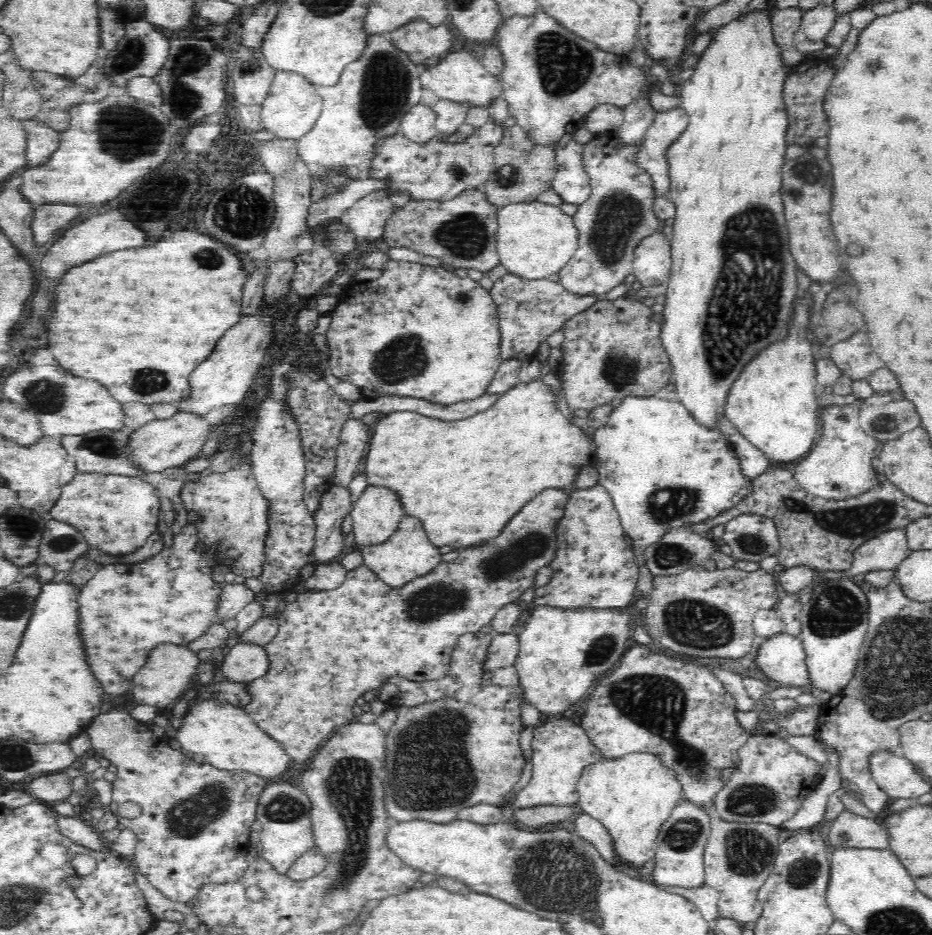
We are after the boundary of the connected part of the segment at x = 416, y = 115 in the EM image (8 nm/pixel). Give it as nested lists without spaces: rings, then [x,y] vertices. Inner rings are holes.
[[[416,104],[400,120],[399,128],[406,138],[414,142],[429,141],[436,136],[435,113],[424,104]]]

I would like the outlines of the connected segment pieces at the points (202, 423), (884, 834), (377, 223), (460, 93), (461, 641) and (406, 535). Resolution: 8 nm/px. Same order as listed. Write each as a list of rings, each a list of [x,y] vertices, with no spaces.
[[[178,408],[168,418],[154,418],[131,433],[128,442],[129,458],[148,473],[184,466],[201,453],[213,427],[204,415]]]
[[[845,809],[838,814],[828,828],[832,846],[851,846],[888,849],[889,836],[886,828],[877,821],[864,818]]]
[[[372,189],[365,195],[353,202],[348,208],[344,209],[337,218],[341,226],[345,226],[350,234],[360,240],[378,240],[382,236],[385,220],[391,215],[395,207],[390,202],[389,194],[382,189]]]
[[[448,52],[436,60],[436,64],[421,64],[419,79],[423,88],[434,92],[441,100],[468,101],[471,107],[488,108],[489,102],[502,94],[499,78],[487,73],[478,59],[466,52]]]
[[[478,631],[464,633],[457,638],[449,664],[452,696],[456,696],[457,699],[470,699],[484,684],[481,662],[490,644],[491,635]]]
[[[410,515],[402,518],[402,522],[398,524],[398,530],[394,530],[385,541],[362,545],[358,549],[363,556],[363,563],[373,570],[386,585],[392,587],[402,586],[415,576],[434,570],[442,556],[438,547],[430,542],[421,521]]]

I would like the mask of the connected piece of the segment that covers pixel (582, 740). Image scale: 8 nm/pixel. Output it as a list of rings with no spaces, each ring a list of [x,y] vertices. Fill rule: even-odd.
[[[569,715],[543,716],[530,738],[530,782],[517,792],[515,801],[511,808],[531,807],[534,805],[571,805],[577,802],[576,781],[582,769],[595,760],[602,758],[598,748],[590,744],[586,733],[580,729],[580,726]]]

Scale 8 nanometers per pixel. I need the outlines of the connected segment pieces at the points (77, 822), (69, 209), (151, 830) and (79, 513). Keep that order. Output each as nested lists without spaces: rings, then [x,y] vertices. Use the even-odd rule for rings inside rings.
[[[55,816],[56,828],[59,834],[69,838],[76,844],[85,846],[90,850],[106,850],[106,842],[93,827],[87,826],[84,820],[75,816]]]
[[[40,204],[33,208],[32,234],[36,242],[48,242],[56,236],[56,228],[66,228],[80,212],[82,205],[74,204]]]
[[[111,711],[106,713],[98,713],[89,725],[86,725],[86,733],[89,734],[92,749],[99,756],[108,759],[112,765],[115,765],[117,770],[112,780],[112,801],[108,805],[111,812],[116,816],[120,824],[124,824],[124,828],[130,829],[137,838],[136,846],[133,852],[134,860],[136,861],[137,870],[143,874],[152,886],[168,900],[174,902],[194,902],[200,894],[202,886],[222,884],[234,882],[249,865],[247,848],[249,846],[249,834],[251,832],[251,824],[255,821],[255,806],[257,798],[263,786],[267,783],[267,779],[244,769],[222,769],[212,767],[210,763],[197,758],[186,757],[181,751],[174,750],[168,745],[168,742],[155,737],[150,726],[142,721],[130,718],[126,712]],[[124,802],[134,802],[138,804],[140,812],[134,818],[124,818],[118,814],[118,806]]]
[[[86,472],[76,473],[72,482],[62,486],[50,512],[53,520],[78,530],[89,548],[124,554],[142,546],[157,531],[159,508],[160,498],[154,486],[140,477]]]

